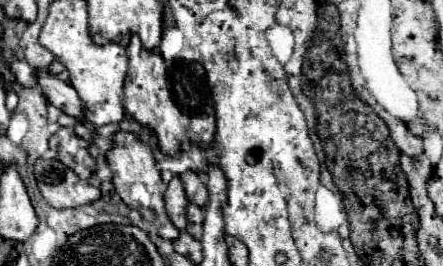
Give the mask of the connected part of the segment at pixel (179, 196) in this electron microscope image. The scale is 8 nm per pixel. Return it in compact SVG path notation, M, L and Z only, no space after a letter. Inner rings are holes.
M176 174L170 184L168 184L168 190L164 192L164 202L166 202L166 212L172 220L172 224L180 230L186 228L186 208L188 208L188 198L186 198L186 192L184 192L184 186L180 182L180 176Z

